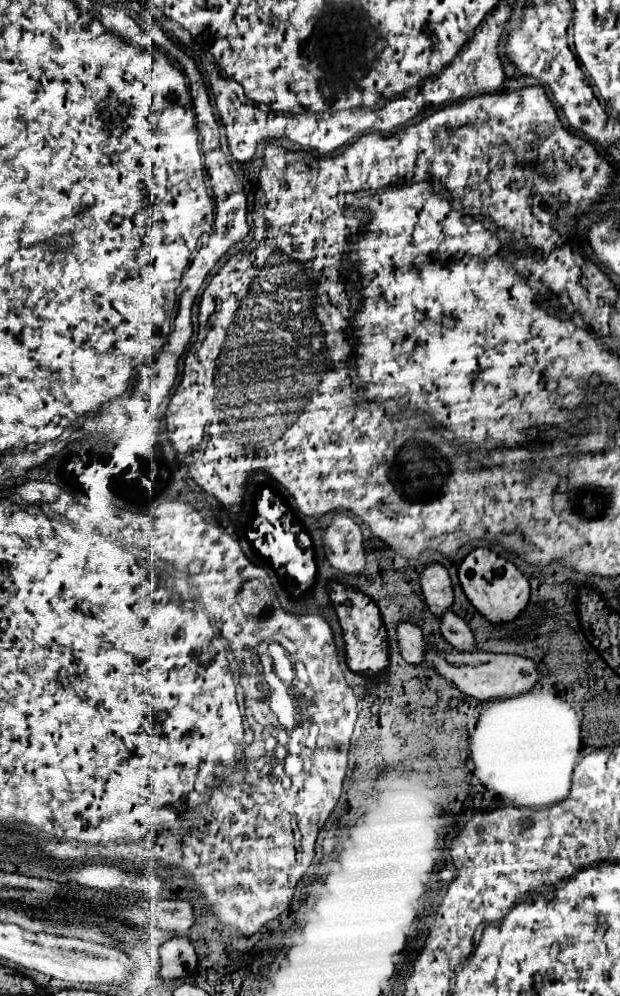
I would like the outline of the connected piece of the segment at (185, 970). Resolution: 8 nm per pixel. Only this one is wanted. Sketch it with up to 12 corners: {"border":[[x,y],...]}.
{"border":[[185,936],[159,946],[159,976],[181,978],[197,970]]}

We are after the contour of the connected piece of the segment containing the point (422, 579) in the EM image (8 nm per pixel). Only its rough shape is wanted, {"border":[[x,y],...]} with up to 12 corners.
{"border":[[429,562],[419,584],[429,610],[441,616],[453,604],[447,570]]}

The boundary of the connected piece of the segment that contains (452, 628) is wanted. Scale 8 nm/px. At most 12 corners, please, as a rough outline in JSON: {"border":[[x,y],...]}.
{"border":[[451,610],[441,634],[457,650],[473,650],[469,626]]}

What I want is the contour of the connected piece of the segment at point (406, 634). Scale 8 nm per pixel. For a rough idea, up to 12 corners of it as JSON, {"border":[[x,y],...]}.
{"border":[[397,622],[401,656],[419,664],[427,646],[411,622]]}

